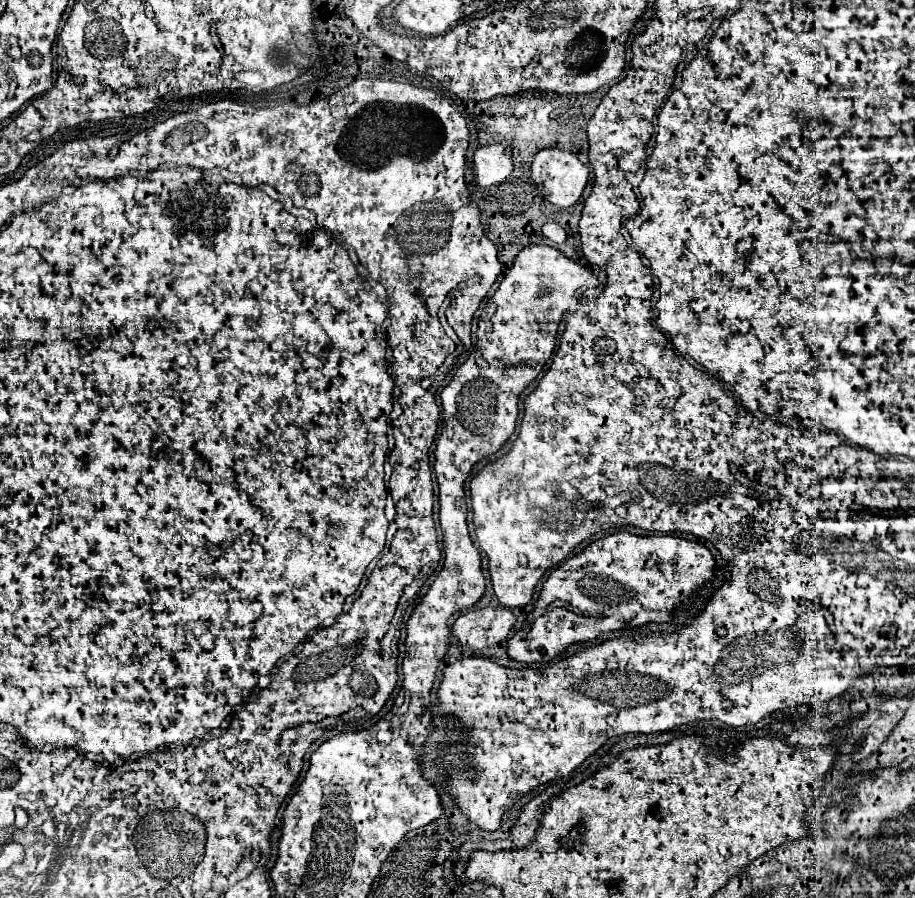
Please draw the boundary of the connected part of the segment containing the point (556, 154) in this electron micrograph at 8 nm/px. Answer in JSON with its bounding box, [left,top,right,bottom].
[530,149,588,207]

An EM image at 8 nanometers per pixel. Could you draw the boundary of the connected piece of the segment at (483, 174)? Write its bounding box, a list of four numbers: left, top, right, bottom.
[474,145,512,187]

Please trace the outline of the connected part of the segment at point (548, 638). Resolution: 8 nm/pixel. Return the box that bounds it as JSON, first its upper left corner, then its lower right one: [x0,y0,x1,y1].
[506,529,714,663]

